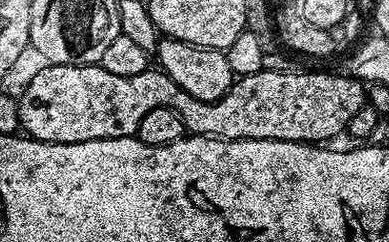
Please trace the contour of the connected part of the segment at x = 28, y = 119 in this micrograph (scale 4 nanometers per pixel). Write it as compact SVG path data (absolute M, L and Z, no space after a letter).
M53 63L43 65L43 68L28 81L27 88L23 91L23 96L18 96L19 121L22 130L26 132L30 138L40 139L46 143L80 143L81 141L97 141L98 139L130 139L134 136L137 125L141 125L141 120L145 118L145 113L149 113L153 109L168 107L179 114L184 128L193 135L204 135L205 137L213 137L214 139L276 139L277 141L297 141L298 143L313 143L319 145L324 141L335 141L331 139L337 138L339 134L342 136L347 130L349 120L357 114L357 109L361 109L368 102L368 92L365 90L364 84L350 74L342 74L343 75L334 75L331 71L304 71L304 69L298 69L293 72L261 70L252 75L238 76L238 78L232 82L231 88L225 93L225 97L221 97L217 101L197 101L197 97L192 97L189 93L185 93L185 89L181 89L177 85L177 81L173 81L169 78L162 69L148 69L145 73L137 73L137 77L117 77L117 73L109 73L109 69L98 65Z

